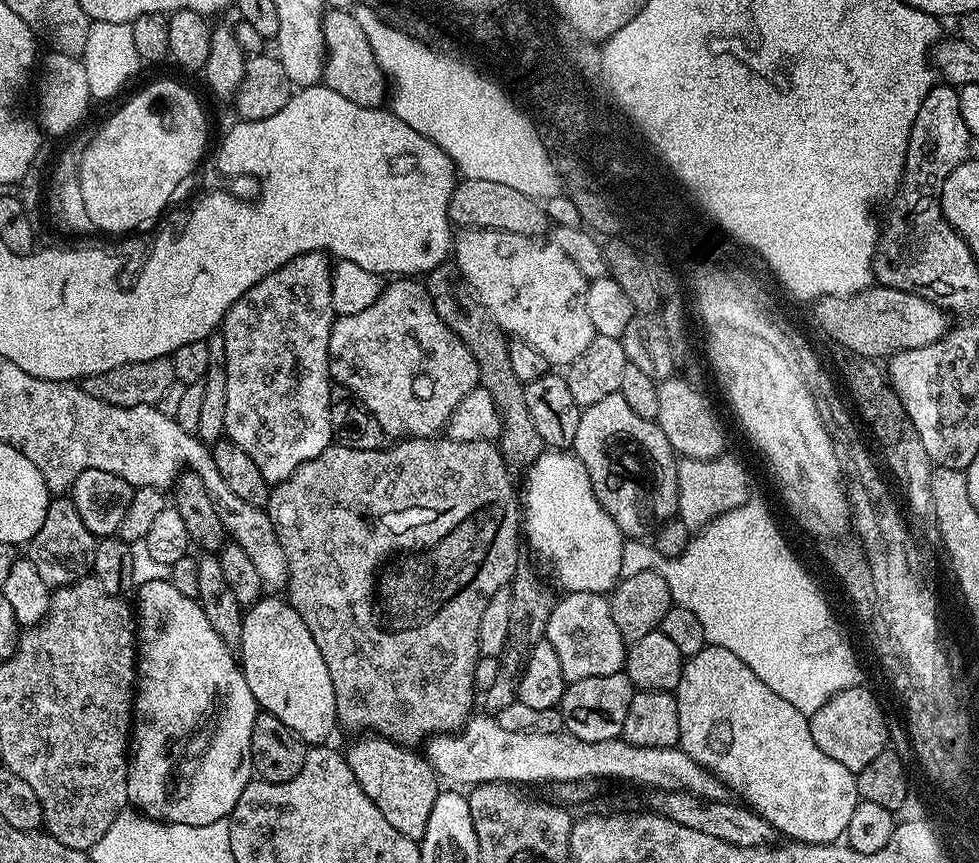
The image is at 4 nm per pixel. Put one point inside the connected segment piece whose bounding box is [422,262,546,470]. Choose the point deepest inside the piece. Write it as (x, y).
(453, 300)

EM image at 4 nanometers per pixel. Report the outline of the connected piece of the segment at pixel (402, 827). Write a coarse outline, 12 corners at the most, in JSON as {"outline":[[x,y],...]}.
{"outline":[[375,734],[345,751],[394,830],[422,840],[440,793],[417,751]]}

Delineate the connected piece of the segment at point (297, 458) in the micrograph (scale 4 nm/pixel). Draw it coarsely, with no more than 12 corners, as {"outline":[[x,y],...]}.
{"outline":[[333,261],[224,315],[226,422],[269,486],[334,440]]}

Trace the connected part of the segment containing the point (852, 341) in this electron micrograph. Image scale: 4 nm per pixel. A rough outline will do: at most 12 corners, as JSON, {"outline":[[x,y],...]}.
{"outline":[[872,284],[821,297],[814,316],[868,359],[941,339],[949,315]]}

